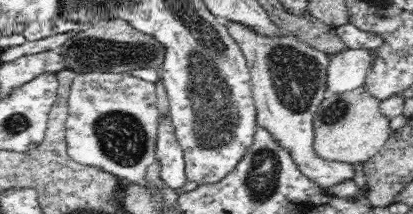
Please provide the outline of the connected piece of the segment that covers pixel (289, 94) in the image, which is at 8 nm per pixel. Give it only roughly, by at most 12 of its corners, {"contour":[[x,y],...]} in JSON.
{"contour":[[225,24],[248,64],[257,126],[321,188],[322,159],[313,118],[331,56],[292,32]]}

